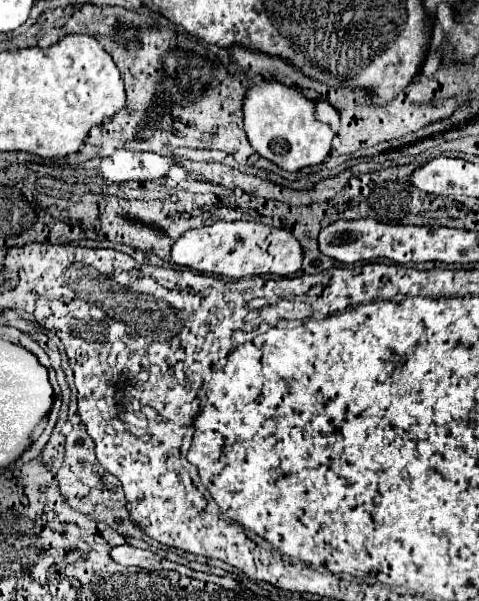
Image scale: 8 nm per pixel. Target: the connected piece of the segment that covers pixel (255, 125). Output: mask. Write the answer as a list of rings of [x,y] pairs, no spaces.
[[[263,80],[245,92],[241,110],[245,132],[253,150],[287,172],[321,164],[331,150],[335,132],[317,120],[315,100],[303,96],[295,86],[283,84],[279,80]]]

